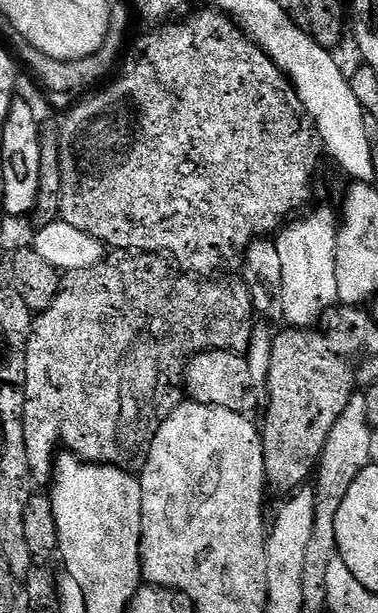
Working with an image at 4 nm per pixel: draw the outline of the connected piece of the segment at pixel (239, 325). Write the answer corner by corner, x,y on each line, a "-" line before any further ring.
120,252
115,256
105,257
104,261
94,264
90,268
67,271
60,283
58,296
54,296
54,304
50,304
50,308
46,308
43,312
35,315
32,329
28,332
26,360
30,360
30,362
60,362
60,372
74,372
74,380
80,380
82,388
86,388
86,392
84,394
80,392
78,396
80,398
88,396
88,404
86,406
66,404
62,414
60,414
60,402
58,402
58,410
50,408
42,416
32,416
30,414
30,420
34,418
34,420
40,420
36,424
42,424
42,426
36,426
36,428
24,428
26,456
30,464
30,478
35,485
36,482
40,485
37,487
44,488
51,483
54,459
61,447
65,451
75,454
77,458
83,458
85,462
99,462
106,466
117,466
123,470
131,470
133,472
143,471
154,436
158,436
158,428
162,428
162,424
170,416
170,412
174,412
174,408
178,408
181,404
184,388
184,370
188,367
188,359
207,350
231,350
233,354
244,354
247,351
254,329
254,321
252,322
254,311
250,300
250,292
244,286
243,281
212,282
216,280
197,280
179,269
173,268
171,270
164,262
167,261
158,254

